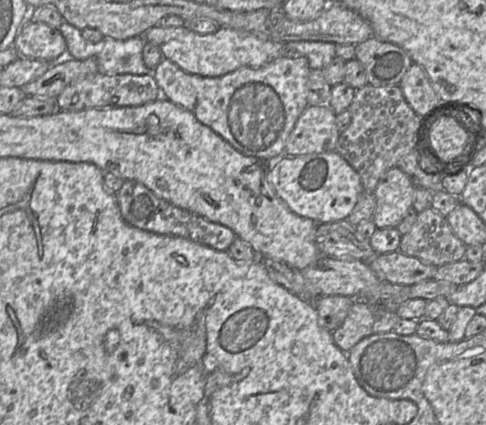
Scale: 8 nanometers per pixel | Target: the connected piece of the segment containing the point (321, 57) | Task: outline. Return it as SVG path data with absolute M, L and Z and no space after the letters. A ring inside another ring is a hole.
M293 41L283 43L287 55L302 55L309 61L311 70L323 70L336 55L336 44L322 41Z

